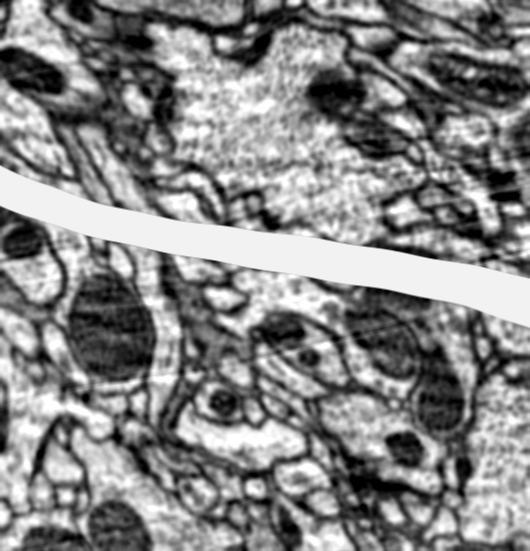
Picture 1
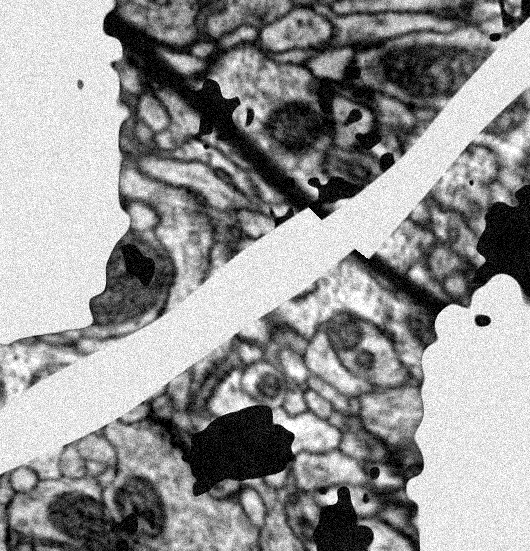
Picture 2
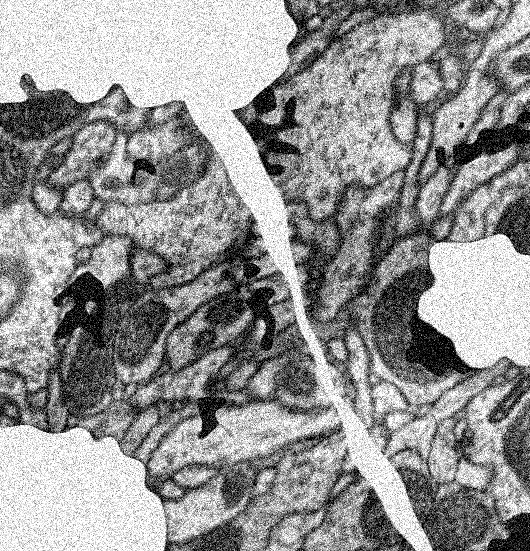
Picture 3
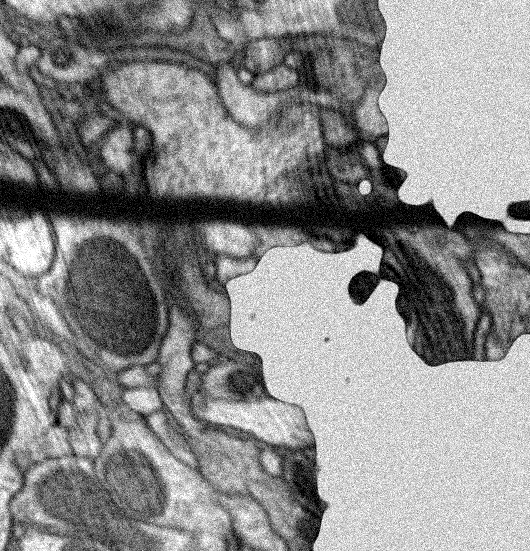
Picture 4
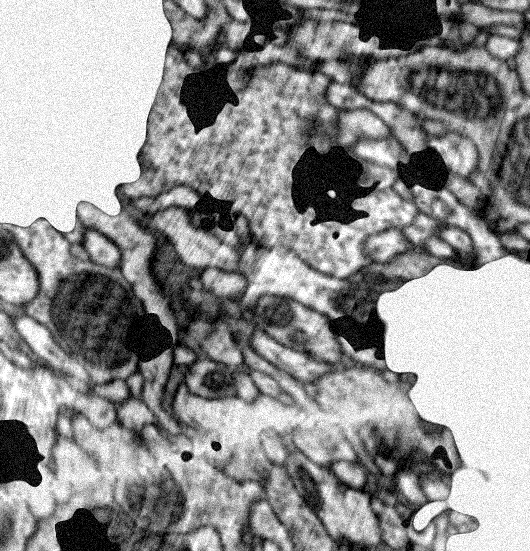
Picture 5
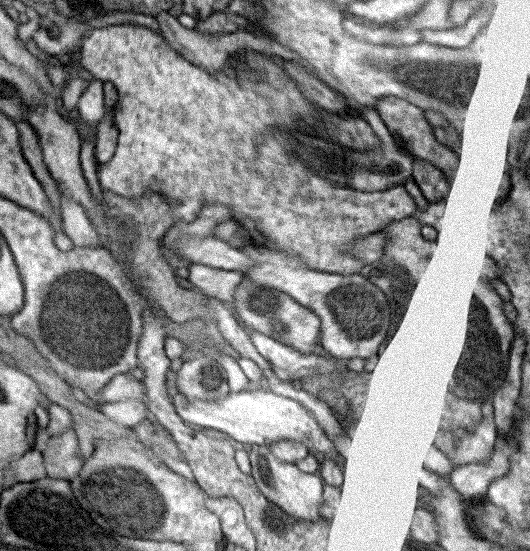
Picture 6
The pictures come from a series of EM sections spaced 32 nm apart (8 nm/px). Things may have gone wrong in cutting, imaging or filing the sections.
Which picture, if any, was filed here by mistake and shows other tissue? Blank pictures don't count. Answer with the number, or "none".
none

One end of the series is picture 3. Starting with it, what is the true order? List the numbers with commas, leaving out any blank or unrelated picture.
3, 6, 4, 5, 1, 2

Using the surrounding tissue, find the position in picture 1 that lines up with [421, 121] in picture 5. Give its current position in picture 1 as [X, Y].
[441, 101]

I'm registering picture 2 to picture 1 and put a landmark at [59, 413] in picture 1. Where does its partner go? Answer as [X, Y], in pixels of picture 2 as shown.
[48, 362]

